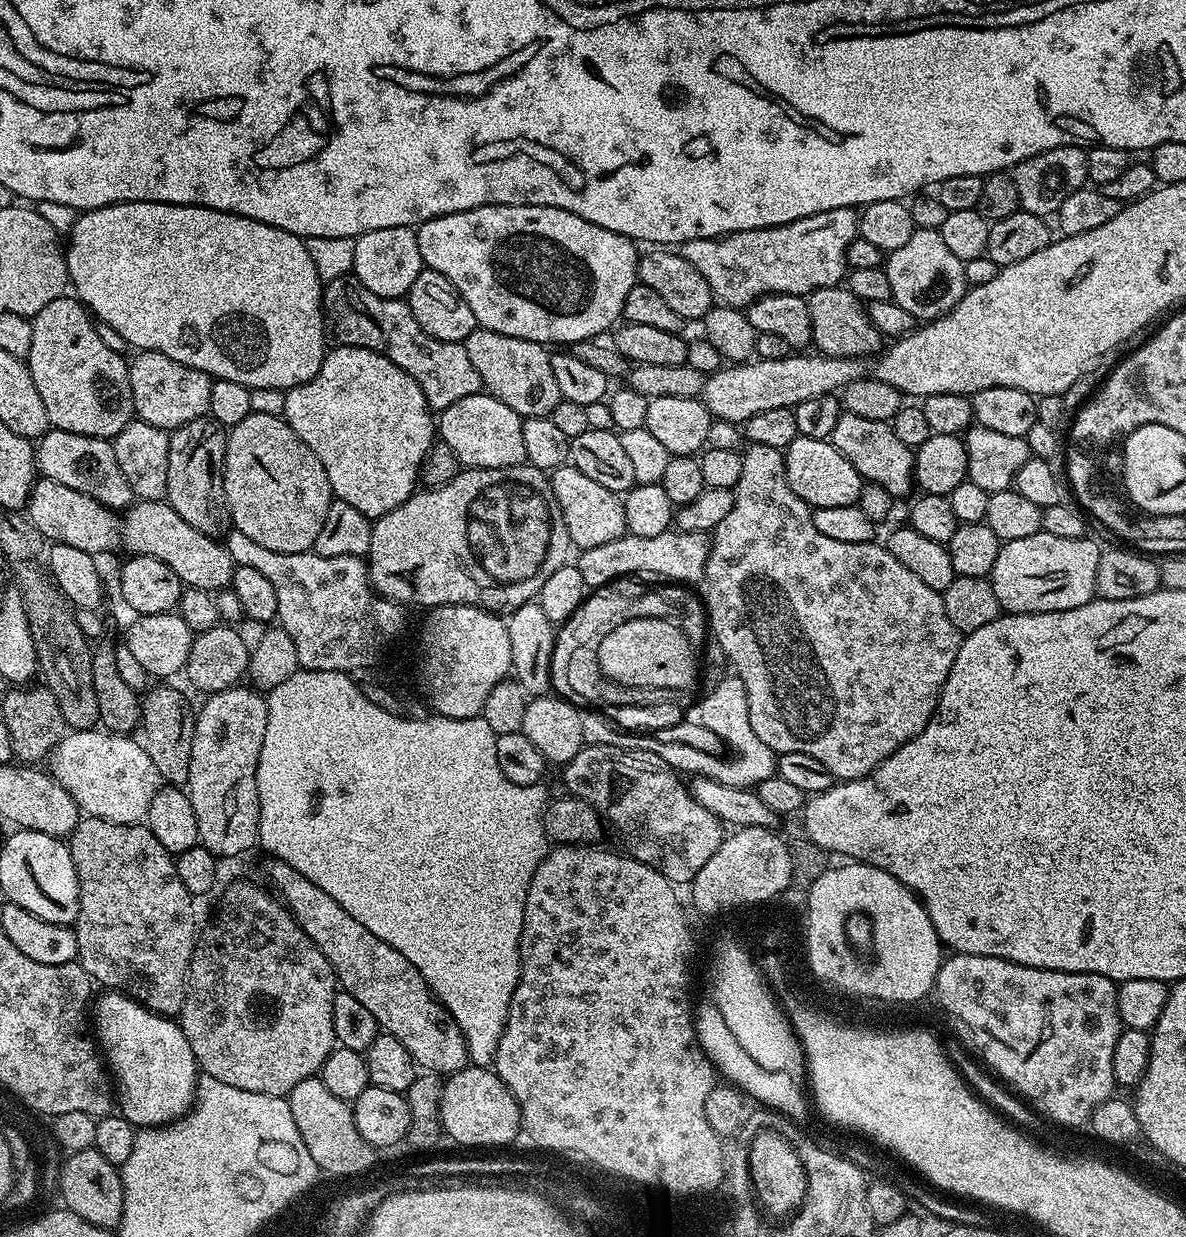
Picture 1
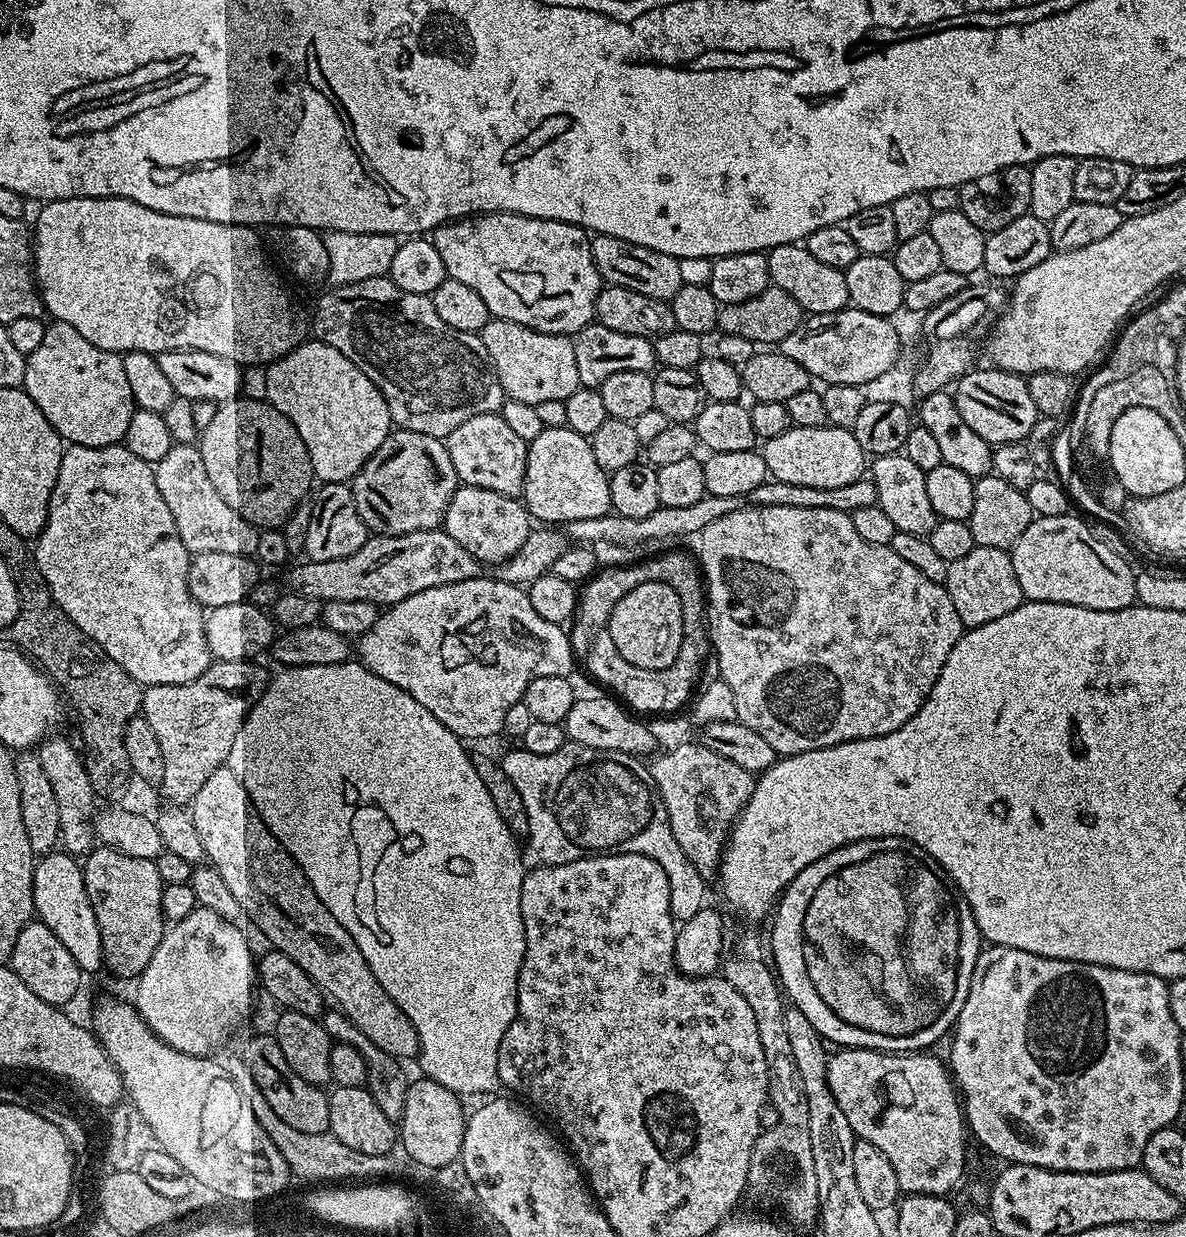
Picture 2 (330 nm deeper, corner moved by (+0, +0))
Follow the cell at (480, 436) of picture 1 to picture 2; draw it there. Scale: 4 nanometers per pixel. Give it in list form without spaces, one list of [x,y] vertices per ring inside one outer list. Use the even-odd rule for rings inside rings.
[[[491,412],[466,418],[458,430],[448,435],[446,443],[450,462],[454,462],[456,478],[461,485],[494,490],[503,496],[523,497],[529,441],[518,438],[499,414]]]

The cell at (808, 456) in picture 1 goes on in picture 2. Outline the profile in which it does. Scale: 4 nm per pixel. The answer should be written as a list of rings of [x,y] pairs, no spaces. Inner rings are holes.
[[[794,426],[786,430],[786,434],[778,434],[778,438],[763,441],[762,458],[766,462],[771,479],[790,482],[794,486],[850,486],[850,482],[861,479],[866,472],[866,454],[862,446],[858,446],[858,438],[851,428]]]

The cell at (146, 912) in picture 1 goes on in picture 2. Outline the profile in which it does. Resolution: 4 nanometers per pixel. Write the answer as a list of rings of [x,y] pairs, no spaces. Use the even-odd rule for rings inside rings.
[[[96,846],[83,857],[82,867],[86,894],[98,918],[98,934],[102,934],[103,967],[124,980],[135,981],[154,958],[166,931],[162,914],[165,885],[158,878],[155,859],[132,858],[114,848]]]

